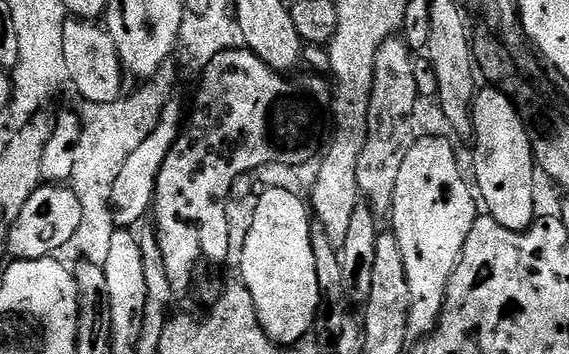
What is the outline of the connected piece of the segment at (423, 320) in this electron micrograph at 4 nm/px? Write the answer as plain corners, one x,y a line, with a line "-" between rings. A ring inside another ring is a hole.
420,135
401,166
389,221
401,246
401,258
405,258
405,278
409,282
408,337
428,336
443,312
449,278
459,264
465,238
469,238
477,215
477,196
469,180
468,184
459,169
454,146
439,136

